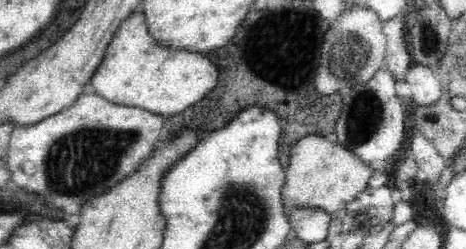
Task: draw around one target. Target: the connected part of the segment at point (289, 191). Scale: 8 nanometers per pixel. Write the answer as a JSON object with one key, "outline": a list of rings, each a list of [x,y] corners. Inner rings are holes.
{"outline":[[[304,137],[300,139],[288,155],[288,165],[284,168],[285,178],[281,189],[281,202],[285,213],[290,209],[298,209],[298,207],[307,207],[307,209],[317,209],[324,213],[332,215],[335,211],[344,209],[366,186],[367,181],[373,169],[366,167],[351,151],[340,147],[334,141],[328,140],[326,137]]]}

